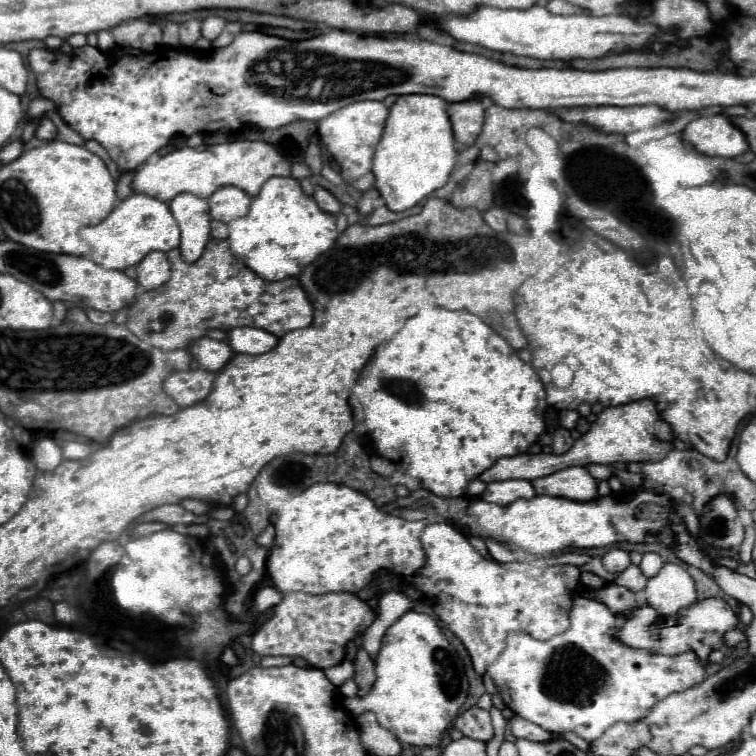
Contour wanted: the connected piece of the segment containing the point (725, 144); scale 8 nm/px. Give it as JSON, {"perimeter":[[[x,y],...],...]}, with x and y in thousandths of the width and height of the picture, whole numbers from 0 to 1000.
{"perimeter":[[[926,155],[907,165],[902,184],[921,200],[942,208],[976,208],[992,197],[987,179],[960,155]]]}

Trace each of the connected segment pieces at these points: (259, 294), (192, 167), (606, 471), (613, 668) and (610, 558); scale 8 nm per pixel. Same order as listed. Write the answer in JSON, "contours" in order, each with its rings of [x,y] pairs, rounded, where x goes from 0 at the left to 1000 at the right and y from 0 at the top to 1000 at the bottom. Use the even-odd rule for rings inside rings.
{"contours":[[[[278,316],[270,337],[254,351],[238,343],[235,329],[225,332],[222,343],[228,356],[225,372],[209,385],[193,388],[196,396],[185,393],[185,406],[169,409],[167,433],[201,459],[217,464],[246,462],[257,448],[270,446],[275,435],[304,438],[310,433],[344,433],[373,446],[381,438],[413,427],[415,409],[392,366],[349,372],[304,335],[299,319]]],[[[304,187],[294,192],[265,192],[265,194],[238,194],[206,213],[188,216],[175,234],[175,253],[193,255],[217,269],[228,266],[238,255],[254,255],[267,263],[278,261],[286,250],[296,245],[310,245],[323,250],[331,261],[341,258],[352,237],[365,231],[384,231],[384,216],[362,197],[362,192],[349,187]]],[[[778,615],[778,623],[794,636],[804,636],[807,631],[812,631],[812,623],[804,615]]],[[[757,787],[751,816],[754,829],[725,848],[704,845],[696,832],[675,835],[669,858],[646,882],[669,935],[728,970],[762,970],[783,985],[812,956],[844,956],[865,930],[934,896],[918,861],[878,866],[825,853],[815,837],[833,813],[812,811],[786,790]]],[[[807,726],[799,737],[796,737],[796,747],[804,758],[815,761],[815,758],[823,758],[831,747],[833,747],[833,737],[825,726]]]]}

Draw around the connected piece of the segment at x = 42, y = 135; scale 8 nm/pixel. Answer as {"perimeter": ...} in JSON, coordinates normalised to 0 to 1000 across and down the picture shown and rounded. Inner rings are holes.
{"perimeter":[[[56,152],[48,163],[48,181],[56,187],[69,187],[74,181],[74,165],[63,152]]]}

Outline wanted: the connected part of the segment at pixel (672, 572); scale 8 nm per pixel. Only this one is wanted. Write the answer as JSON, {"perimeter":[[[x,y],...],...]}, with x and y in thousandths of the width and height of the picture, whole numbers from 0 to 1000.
{"perimeter":[[[881,745],[873,758],[857,766],[852,792],[876,813],[892,813],[921,798],[918,766],[894,745]]]}

